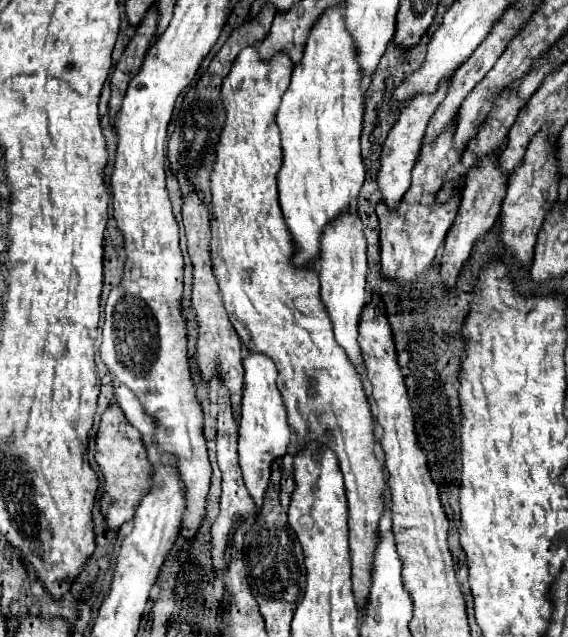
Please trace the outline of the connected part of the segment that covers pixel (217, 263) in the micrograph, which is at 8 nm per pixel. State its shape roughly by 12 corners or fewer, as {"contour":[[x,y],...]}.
{"contour":[[240,50],[210,174],[232,326],[278,368],[288,424],[348,496],[358,606],[386,470],[276,174],[286,52]]}

